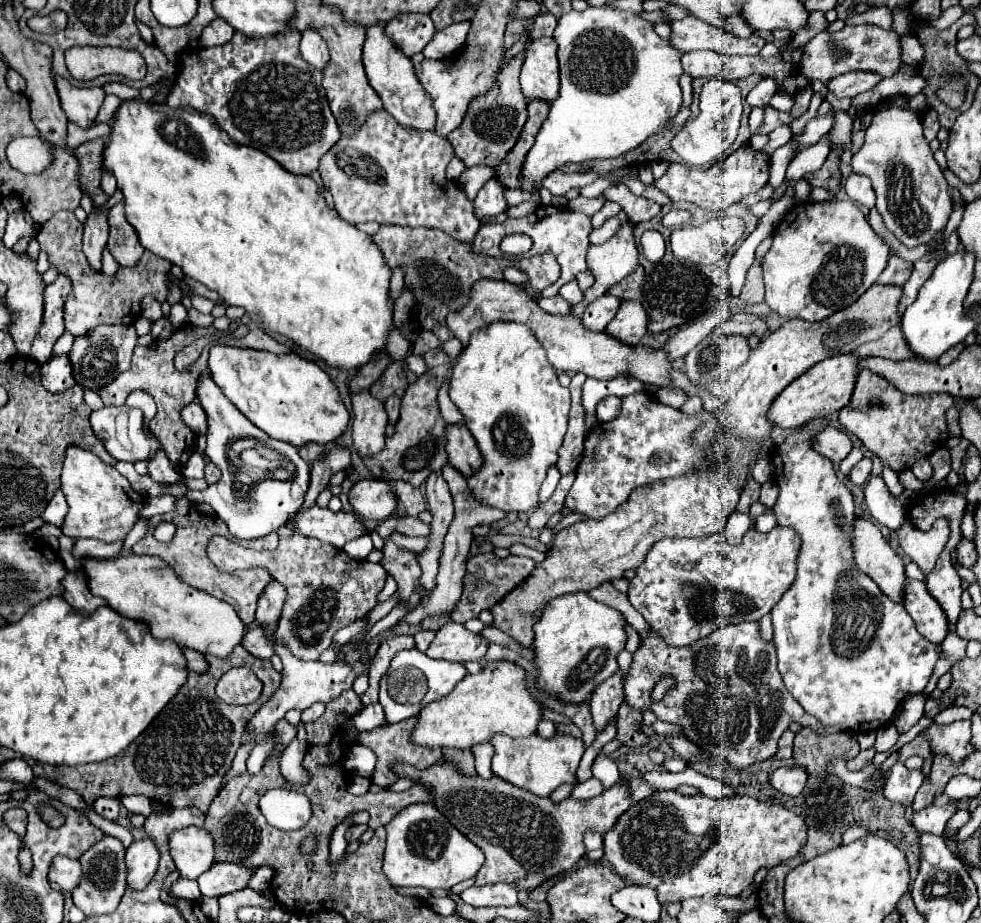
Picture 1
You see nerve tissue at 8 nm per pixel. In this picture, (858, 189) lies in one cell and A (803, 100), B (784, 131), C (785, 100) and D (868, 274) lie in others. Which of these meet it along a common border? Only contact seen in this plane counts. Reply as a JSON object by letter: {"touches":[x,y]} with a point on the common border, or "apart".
{"A":"apart","B":"apart","C":"apart","D":{"touches":[852,200]}}

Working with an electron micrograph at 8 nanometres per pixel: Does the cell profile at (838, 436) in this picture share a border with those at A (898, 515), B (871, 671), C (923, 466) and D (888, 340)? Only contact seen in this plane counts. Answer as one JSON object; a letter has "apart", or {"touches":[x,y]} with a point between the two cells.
{"A":"apart","B":{"touches":[816,450]},"C":"apart","D":"apart"}

